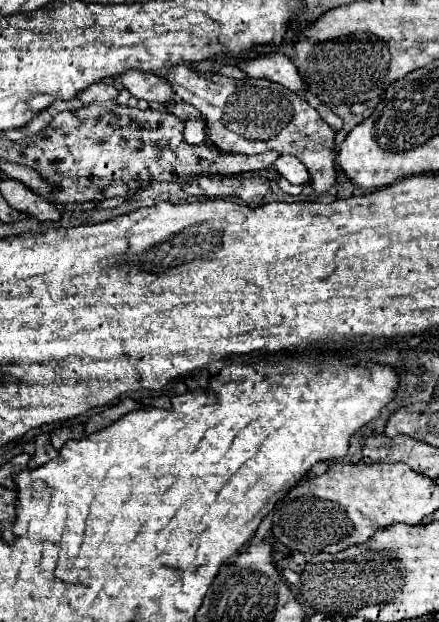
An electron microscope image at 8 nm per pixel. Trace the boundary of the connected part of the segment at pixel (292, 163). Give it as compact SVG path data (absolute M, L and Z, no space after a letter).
M279 156L277 162L273 162L273 168L279 172L279 176L289 180L291 184L307 184L309 182L307 168L293 156Z

